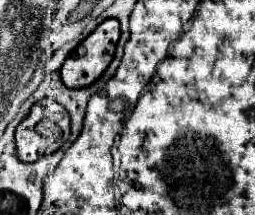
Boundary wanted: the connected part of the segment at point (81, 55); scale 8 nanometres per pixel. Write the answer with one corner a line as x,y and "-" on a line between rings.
103,21
71,55
61,67
61,79
69,89
83,89
95,83
113,61
115,45
119,41
119,21

